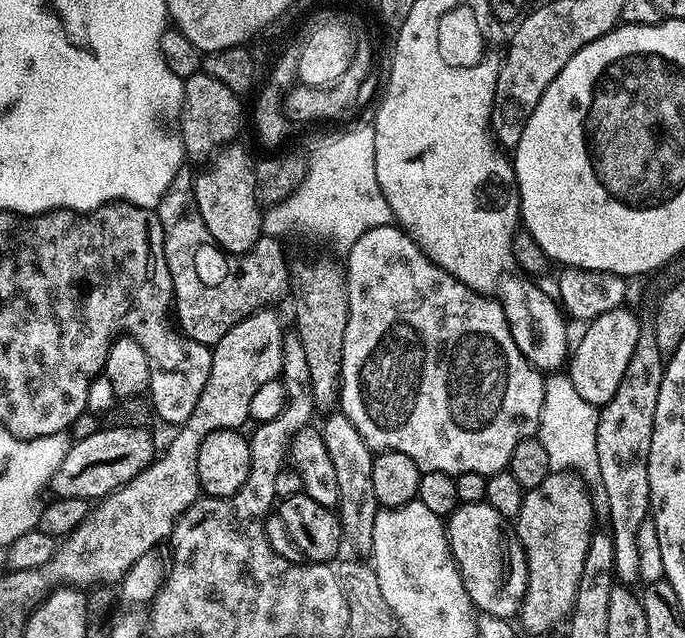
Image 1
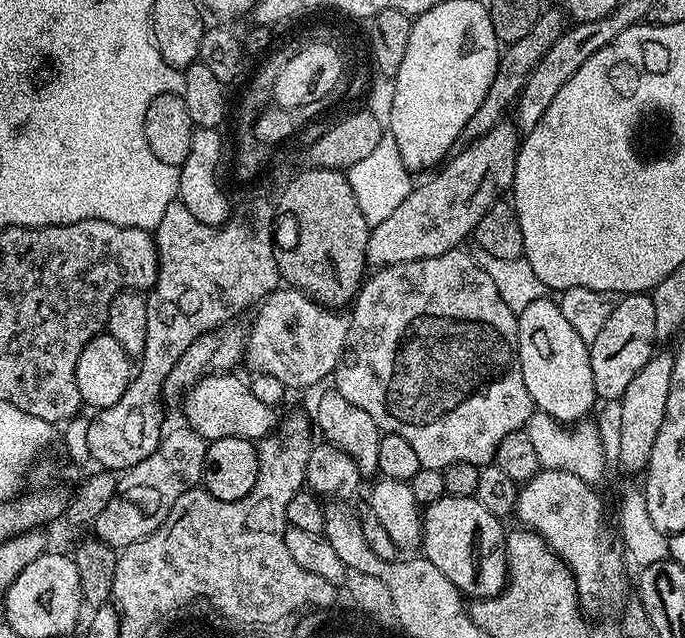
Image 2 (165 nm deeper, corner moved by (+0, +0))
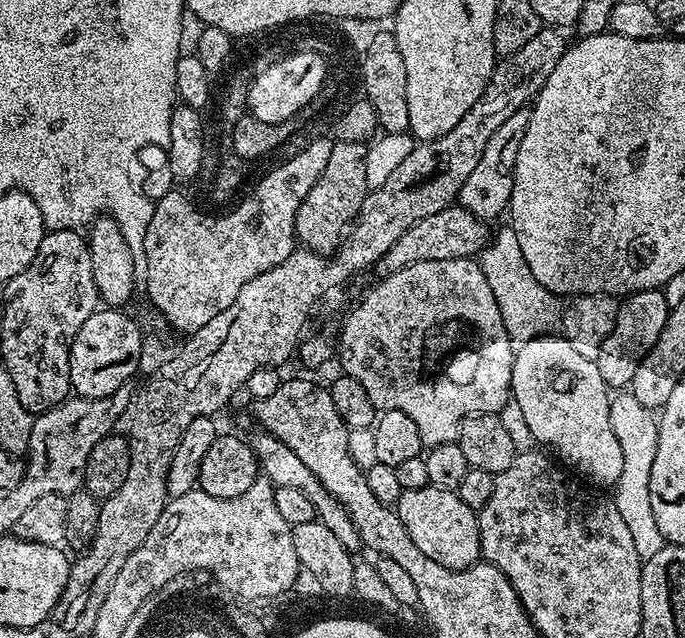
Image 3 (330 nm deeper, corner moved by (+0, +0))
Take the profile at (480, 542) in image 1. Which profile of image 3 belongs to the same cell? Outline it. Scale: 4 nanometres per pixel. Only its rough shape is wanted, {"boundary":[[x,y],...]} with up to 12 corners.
{"boundary":[[403,490],[410,542],[450,570],[481,559],[478,513],[456,492]]}

